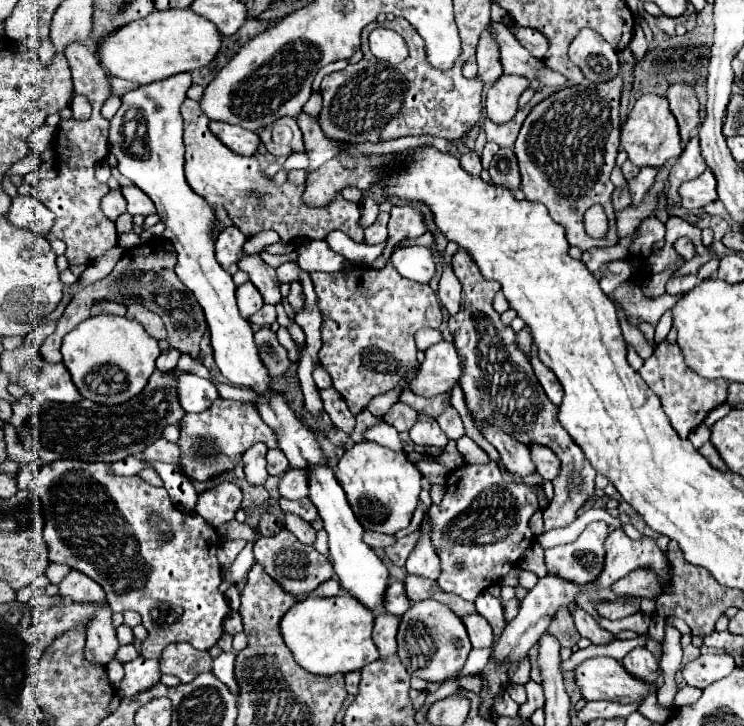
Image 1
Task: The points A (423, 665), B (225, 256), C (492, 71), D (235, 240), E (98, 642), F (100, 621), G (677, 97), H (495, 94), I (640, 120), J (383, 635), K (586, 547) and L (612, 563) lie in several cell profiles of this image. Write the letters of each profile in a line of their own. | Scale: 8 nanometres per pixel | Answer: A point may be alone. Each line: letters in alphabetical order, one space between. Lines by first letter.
A
B D
C
E F
G
H
I
J
K
L

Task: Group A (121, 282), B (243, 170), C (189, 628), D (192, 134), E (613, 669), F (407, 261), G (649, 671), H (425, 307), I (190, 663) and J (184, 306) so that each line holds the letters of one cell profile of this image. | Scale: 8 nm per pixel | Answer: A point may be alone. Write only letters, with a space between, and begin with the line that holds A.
A J
B D
C
E
F
G
H
I

